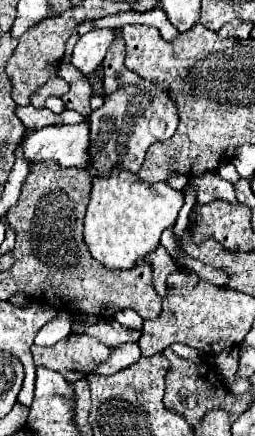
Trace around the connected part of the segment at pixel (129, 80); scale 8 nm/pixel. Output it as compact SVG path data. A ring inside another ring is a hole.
M115 30L115 40L109 46L109 52L103 60L103 68L105 68L105 94L111 94L113 88L117 88L119 84L133 84L133 82L141 82L139 76L135 76L133 72L129 72L123 66L125 60L125 42L121 36L121 30Z

